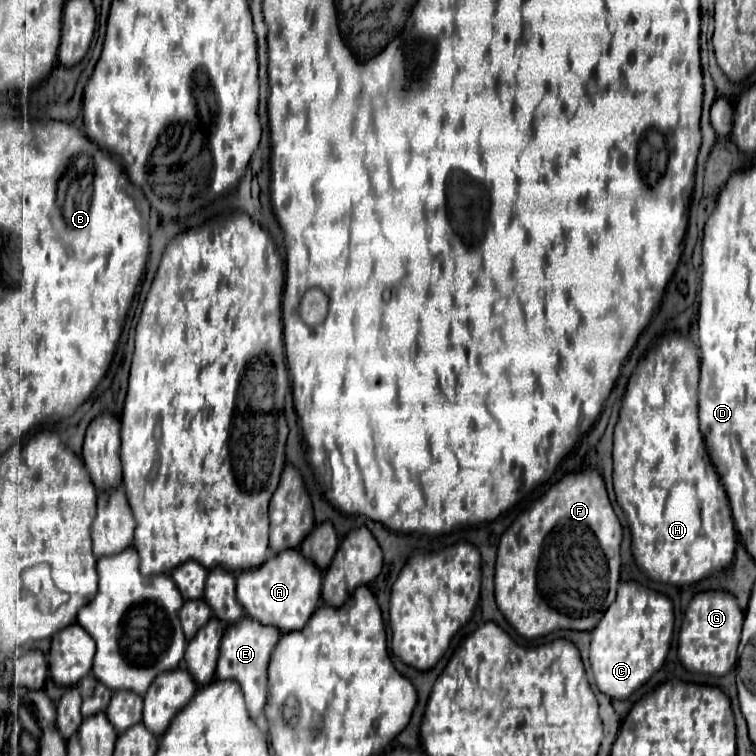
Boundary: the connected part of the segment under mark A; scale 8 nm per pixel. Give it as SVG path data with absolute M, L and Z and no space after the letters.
M293 548L293 552L281 552L261 564L261 568L253 568L253 572L237 572L237 600L243 604L245 614L261 624L273 624L281 632L301 630L321 602L321 570L313 564L313 560L305 560L297 548Z

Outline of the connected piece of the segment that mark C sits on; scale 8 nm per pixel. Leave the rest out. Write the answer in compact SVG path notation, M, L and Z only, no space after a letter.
M635 580L621 582L617 590L617 600L605 610L605 616L599 620L597 628L591 632L589 660L591 660L591 670L595 676L597 688L607 696L611 696L613 700L623 700L631 692L635 692L639 686L643 686L663 666L667 658L671 636L673 636L673 624L675 624L673 604L669 596L661 592L653 592Z

